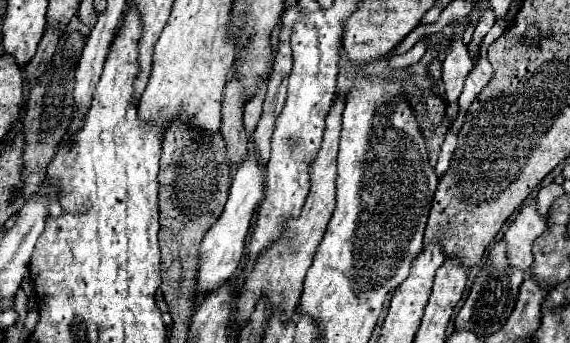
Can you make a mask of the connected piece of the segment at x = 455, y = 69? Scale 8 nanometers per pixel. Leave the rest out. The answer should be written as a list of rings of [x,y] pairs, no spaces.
[[[466,20],[454,22],[454,36],[450,40],[452,48],[444,58],[444,66],[442,66],[442,80],[446,84],[446,94],[448,94],[448,102],[456,102],[462,88],[464,88],[464,78],[468,76],[468,72],[474,68],[474,62],[466,50],[466,46],[462,44],[462,34],[466,30]]]

